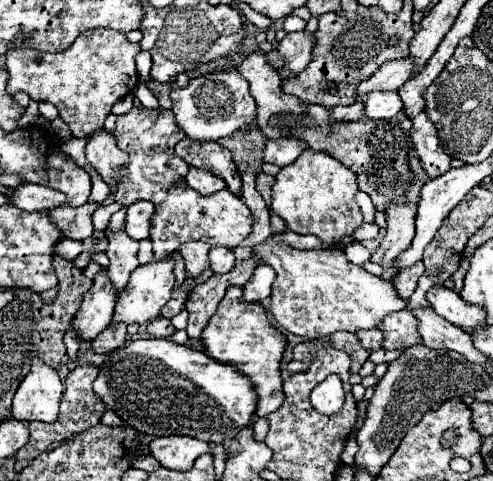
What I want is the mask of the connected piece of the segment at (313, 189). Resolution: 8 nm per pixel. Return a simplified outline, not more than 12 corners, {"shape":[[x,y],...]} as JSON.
{"shape":[[307,148],[281,168],[271,212],[323,248],[353,236],[357,174]]}

